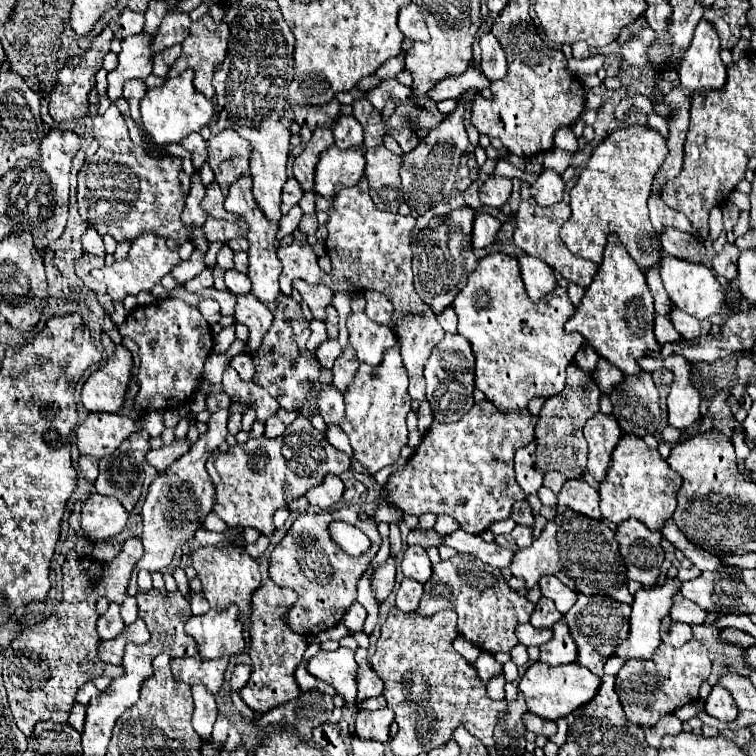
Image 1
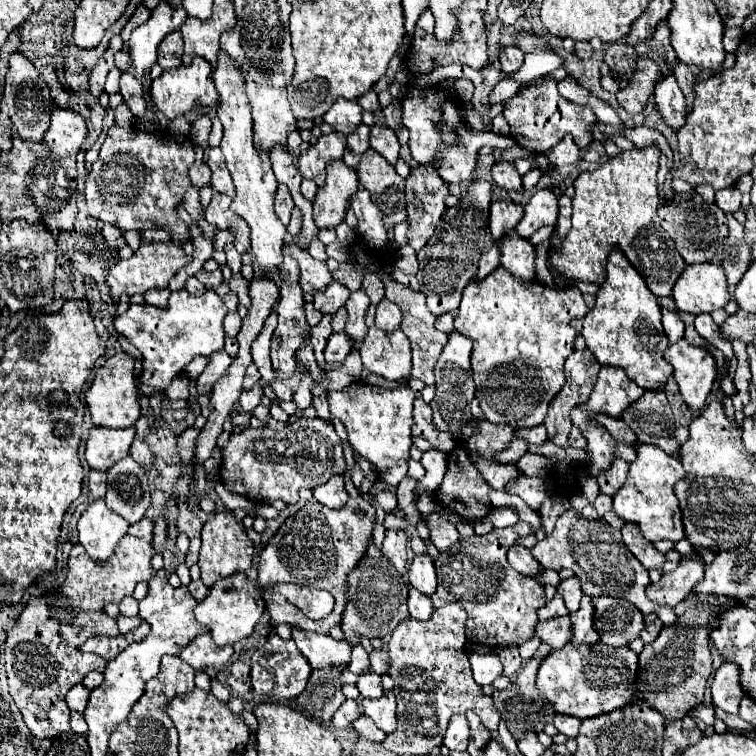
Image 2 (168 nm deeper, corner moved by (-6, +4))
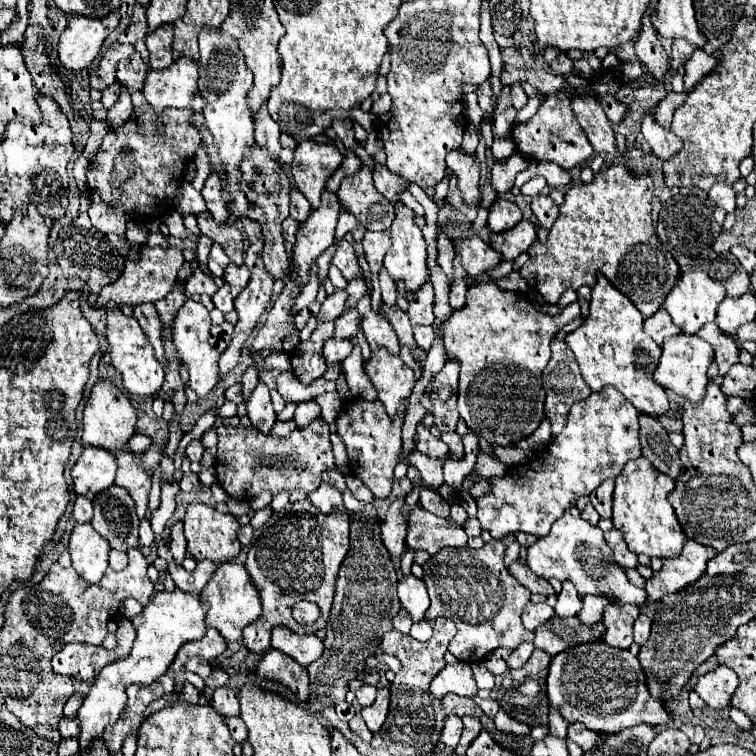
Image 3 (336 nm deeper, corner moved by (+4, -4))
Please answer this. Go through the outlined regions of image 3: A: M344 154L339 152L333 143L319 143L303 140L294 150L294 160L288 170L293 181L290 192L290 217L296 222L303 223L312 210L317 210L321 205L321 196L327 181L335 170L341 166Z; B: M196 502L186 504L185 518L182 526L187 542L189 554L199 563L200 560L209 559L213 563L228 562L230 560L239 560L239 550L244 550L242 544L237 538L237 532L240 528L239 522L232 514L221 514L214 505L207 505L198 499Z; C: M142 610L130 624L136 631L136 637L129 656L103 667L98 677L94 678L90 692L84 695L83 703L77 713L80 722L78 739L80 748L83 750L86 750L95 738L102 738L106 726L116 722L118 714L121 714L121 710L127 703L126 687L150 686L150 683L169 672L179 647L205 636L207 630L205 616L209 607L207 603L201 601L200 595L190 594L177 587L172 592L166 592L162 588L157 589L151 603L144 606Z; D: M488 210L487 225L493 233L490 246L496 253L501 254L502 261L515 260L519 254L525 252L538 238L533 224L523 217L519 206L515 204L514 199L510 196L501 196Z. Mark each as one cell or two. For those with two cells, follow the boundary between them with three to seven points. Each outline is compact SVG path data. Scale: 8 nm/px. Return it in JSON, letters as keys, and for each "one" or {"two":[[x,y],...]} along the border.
{"A":{"two":[[293,187],[302,194],[312,209]]},"B":"one","C":"one","D":{"two":[[523,218],[514,226],[493,233]]}}

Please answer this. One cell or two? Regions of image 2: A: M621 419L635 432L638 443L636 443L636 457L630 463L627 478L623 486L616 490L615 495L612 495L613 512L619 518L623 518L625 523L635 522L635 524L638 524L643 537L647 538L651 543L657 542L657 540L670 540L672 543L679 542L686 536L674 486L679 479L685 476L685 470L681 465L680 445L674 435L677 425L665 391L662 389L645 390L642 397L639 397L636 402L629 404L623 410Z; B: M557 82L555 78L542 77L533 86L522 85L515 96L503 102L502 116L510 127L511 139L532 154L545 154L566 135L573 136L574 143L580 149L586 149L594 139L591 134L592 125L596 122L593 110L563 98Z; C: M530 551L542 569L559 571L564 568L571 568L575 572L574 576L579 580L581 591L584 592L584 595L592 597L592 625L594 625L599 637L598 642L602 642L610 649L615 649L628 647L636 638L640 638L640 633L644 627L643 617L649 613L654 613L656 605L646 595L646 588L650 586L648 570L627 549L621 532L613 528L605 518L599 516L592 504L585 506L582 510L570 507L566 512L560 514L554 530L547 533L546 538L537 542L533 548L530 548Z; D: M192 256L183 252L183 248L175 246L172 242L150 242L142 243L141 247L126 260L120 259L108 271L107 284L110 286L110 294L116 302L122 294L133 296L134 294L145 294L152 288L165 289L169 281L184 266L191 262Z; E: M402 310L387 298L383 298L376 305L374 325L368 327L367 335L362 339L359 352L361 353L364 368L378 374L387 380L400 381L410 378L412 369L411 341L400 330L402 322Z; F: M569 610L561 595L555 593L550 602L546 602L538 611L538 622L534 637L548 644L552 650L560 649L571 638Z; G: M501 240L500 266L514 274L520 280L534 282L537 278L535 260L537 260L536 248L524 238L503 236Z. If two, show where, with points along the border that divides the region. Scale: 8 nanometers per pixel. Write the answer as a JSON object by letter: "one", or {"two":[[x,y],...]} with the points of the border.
{"A":{"two":[[638,443],[658,445],[668,453],[679,457]]},"B":"one","C":{"two":[[592,598],[599,595],[620,597],[633,603],[644,614]]},"D":"one","E":{"two":[[373,325],[384,331],[399,329]]},"F":{"two":[[568,617],[565,615],[538,621]]},"G":"one"}

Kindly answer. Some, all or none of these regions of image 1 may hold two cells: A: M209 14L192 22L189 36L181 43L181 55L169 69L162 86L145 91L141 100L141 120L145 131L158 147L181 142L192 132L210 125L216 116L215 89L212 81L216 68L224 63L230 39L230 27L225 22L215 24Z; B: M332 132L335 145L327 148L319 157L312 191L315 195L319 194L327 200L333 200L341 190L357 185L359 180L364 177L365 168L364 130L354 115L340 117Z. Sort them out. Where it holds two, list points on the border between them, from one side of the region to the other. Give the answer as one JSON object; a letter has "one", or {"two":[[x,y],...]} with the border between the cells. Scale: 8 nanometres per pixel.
{"A":{"two":[[168,77],[177,75],[189,67],[193,71],[194,88],[206,97],[212,98]]},"B":{"two":[[335,145],[339,148],[363,147]]}}

